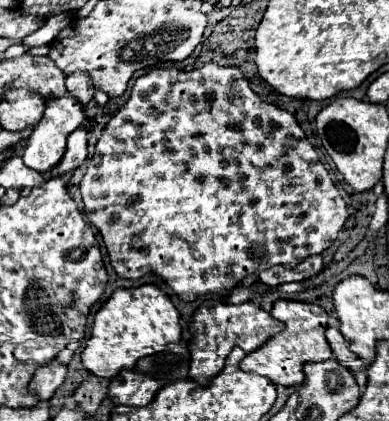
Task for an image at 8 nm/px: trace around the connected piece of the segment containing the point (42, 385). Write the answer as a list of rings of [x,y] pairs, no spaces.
[[[52,361],[48,365],[42,365],[36,369],[32,381],[30,381],[30,393],[38,397],[38,401],[48,401],[54,391],[62,385],[66,377],[66,367],[60,365],[58,361]]]

